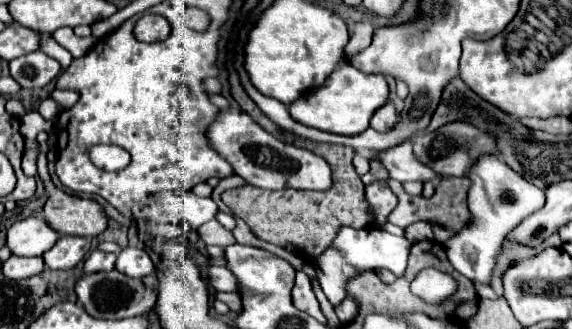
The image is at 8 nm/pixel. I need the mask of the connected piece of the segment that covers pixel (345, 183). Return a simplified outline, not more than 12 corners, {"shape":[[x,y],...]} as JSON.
{"shape":[[316,145],[334,163],[320,193],[222,193],[256,237],[314,263],[342,227],[370,223],[364,185],[344,145]]}

